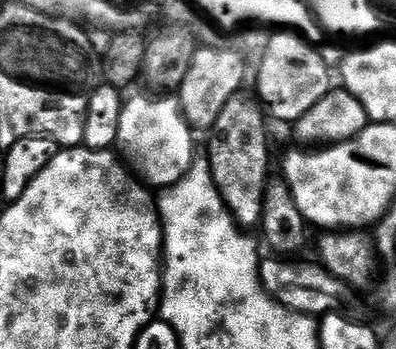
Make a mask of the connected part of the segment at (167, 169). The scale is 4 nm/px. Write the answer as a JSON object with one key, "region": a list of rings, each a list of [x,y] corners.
{"region":[[[153,97],[157,98],[133,98],[130,102],[128,99],[122,105],[117,146],[130,171],[140,181],[153,188],[168,188],[193,167],[195,134],[181,113],[176,97]]]}

